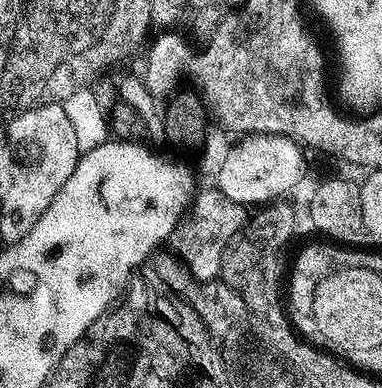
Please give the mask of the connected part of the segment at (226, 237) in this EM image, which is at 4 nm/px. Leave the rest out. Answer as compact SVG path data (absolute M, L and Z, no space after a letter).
M219 188L205 191L202 189L196 193L190 203L189 213L178 227L177 238L179 234L178 257L198 281L209 282L220 277L223 269L223 253L247 225L249 214L246 212L248 211L242 203L235 202Z

